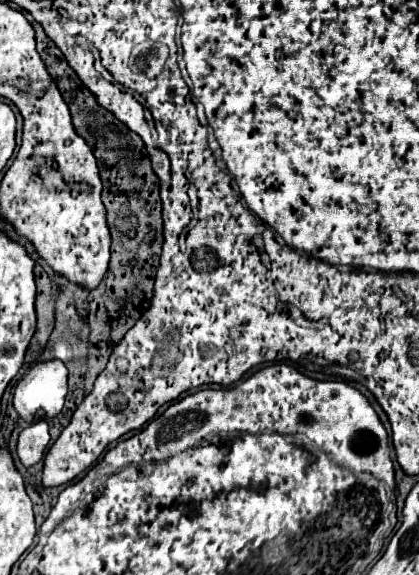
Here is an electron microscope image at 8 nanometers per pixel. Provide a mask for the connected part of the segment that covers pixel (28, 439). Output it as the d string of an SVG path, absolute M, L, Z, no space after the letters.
M36 421L36 423L28 425L26 429L22 429L20 437L18 437L18 445L16 445L20 463L24 467L36 465L42 459L48 441L50 441L50 435L48 435L46 421Z

